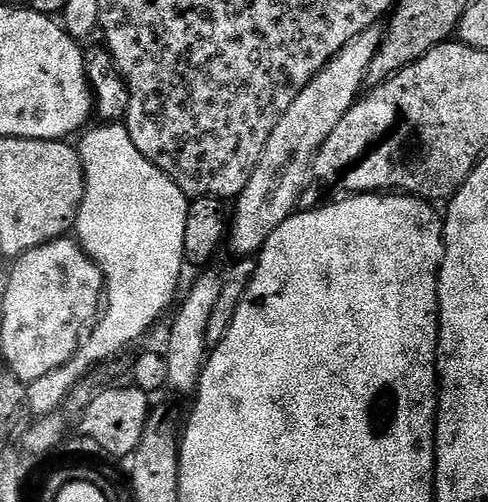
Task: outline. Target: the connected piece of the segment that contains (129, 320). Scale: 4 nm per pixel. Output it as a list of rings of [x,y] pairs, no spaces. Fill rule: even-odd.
[[[100,124],[97,130],[85,129],[79,138],[80,164],[84,170],[84,195],[76,210],[74,237],[89,260],[100,269],[104,283],[104,311],[98,318],[100,326],[93,325],[87,331],[79,350],[66,364],[46,372],[46,376],[38,376],[38,380],[27,383],[26,406],[31,413],[33,410],[33,415],[36,416],[55,413],[60,408],[59,405],[67,400],[72,389],[99,362],[110,361],[115,354],[122,353],[131,342],[138,341],[147,332],[148,321],[156,321],[175,296],[176,289],[180,286],[180,269],[185,269],[186,266],[184,232],[190,205],[189,195],[184,194],[182,188],[178,188],[178,184],[174,184],[174,180],[166,176],[166,172],[150,164],[150,160],[146,160],[146,156],[142,156],[138,148],[134,148],[134,140],[130,140],[130,132],[123,124]]]

